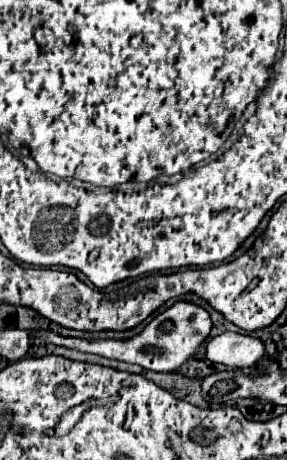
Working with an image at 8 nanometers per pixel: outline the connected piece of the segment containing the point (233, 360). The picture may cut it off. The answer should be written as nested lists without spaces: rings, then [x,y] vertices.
[[[226,331],[218,337],[214,337],[208,343],[206,357],[212,363],[222,363],[228,367],[254,367],[266,353],[264,341],[250,333],[234,333]]]

